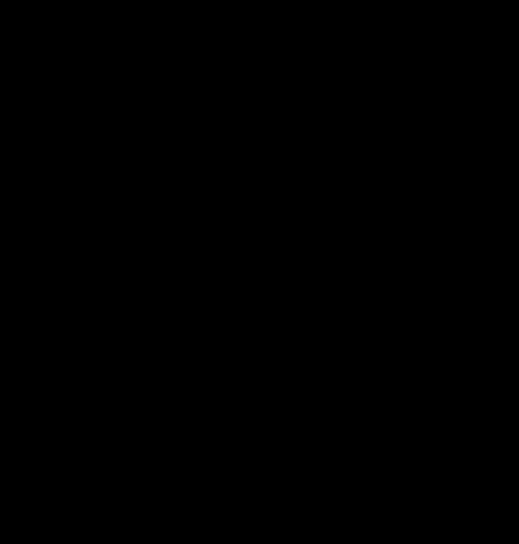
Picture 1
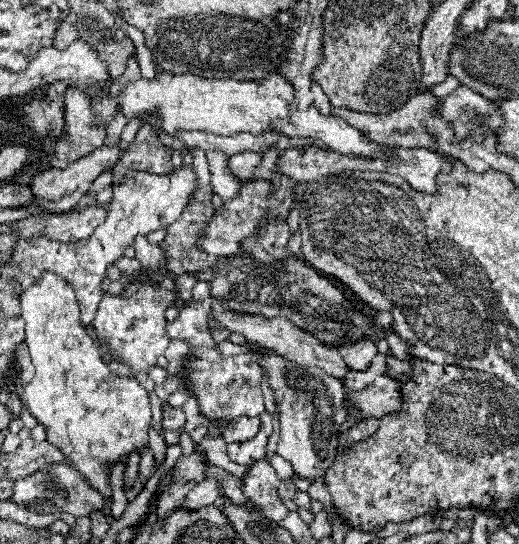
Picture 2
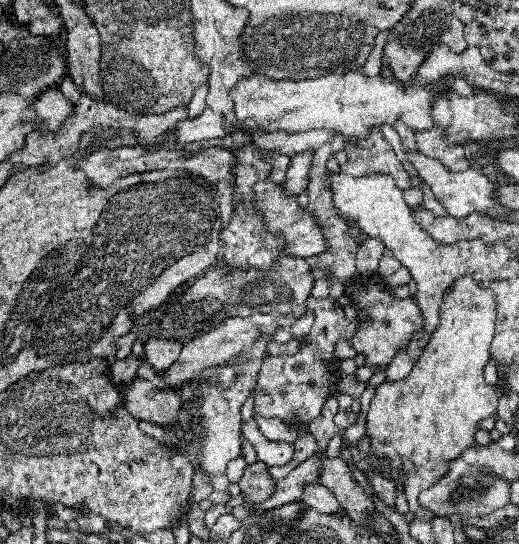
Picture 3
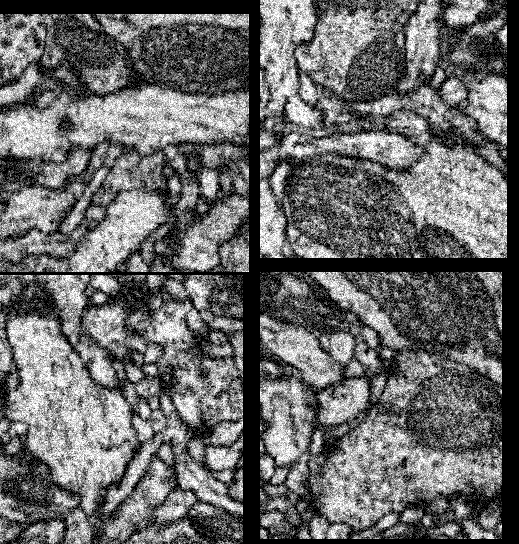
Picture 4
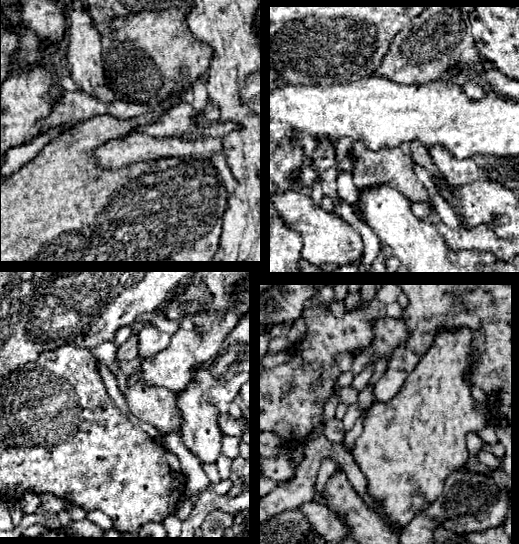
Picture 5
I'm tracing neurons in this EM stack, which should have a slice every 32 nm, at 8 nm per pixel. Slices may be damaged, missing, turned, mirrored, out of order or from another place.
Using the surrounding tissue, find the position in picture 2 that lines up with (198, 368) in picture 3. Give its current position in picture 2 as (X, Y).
(320, 368)

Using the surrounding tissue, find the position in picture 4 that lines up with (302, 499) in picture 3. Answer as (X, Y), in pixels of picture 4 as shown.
(199, 502)

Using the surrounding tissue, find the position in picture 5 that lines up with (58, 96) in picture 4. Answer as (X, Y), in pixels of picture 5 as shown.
(459, 89)

